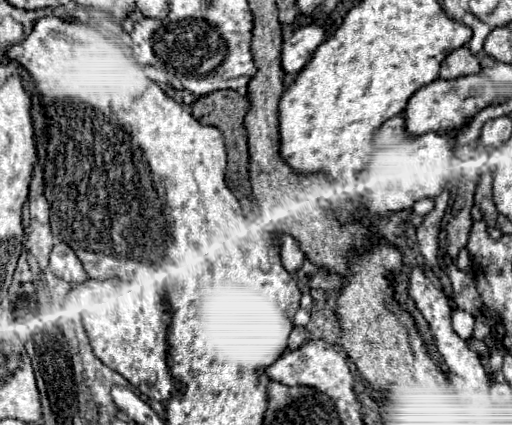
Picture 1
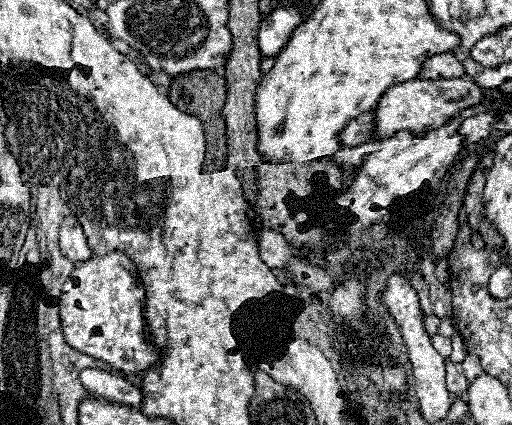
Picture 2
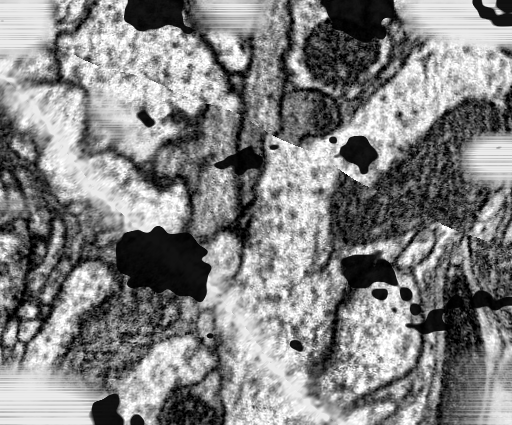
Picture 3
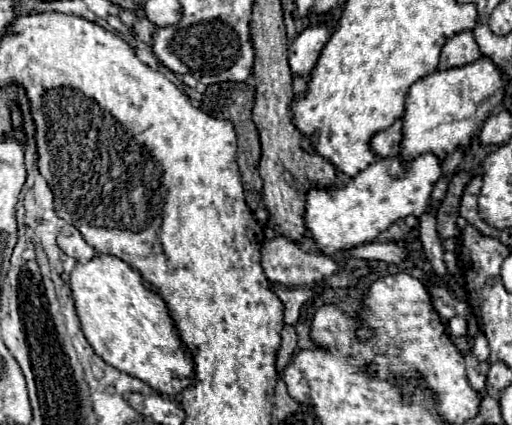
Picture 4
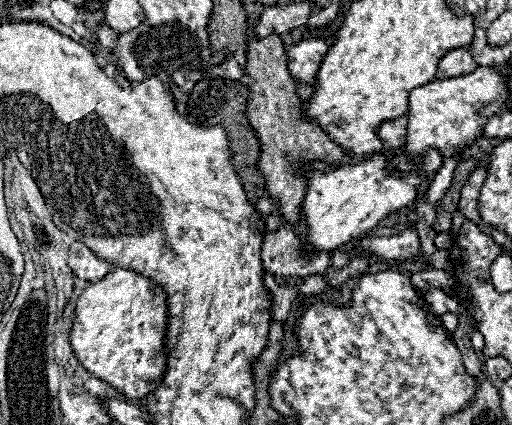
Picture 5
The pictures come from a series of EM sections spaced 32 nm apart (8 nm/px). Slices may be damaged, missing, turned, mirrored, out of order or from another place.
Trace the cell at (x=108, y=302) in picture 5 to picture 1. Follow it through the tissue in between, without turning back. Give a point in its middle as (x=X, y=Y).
(x=125, y=320)

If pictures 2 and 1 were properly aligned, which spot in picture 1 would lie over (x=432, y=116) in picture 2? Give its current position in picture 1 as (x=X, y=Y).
(x=452, y=121)

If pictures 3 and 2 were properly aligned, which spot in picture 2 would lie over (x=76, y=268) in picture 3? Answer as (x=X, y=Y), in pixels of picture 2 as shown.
(x=407, y=282)

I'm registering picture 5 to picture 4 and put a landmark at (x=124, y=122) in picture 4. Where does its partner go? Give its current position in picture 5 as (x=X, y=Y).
(x=107, y=119)

